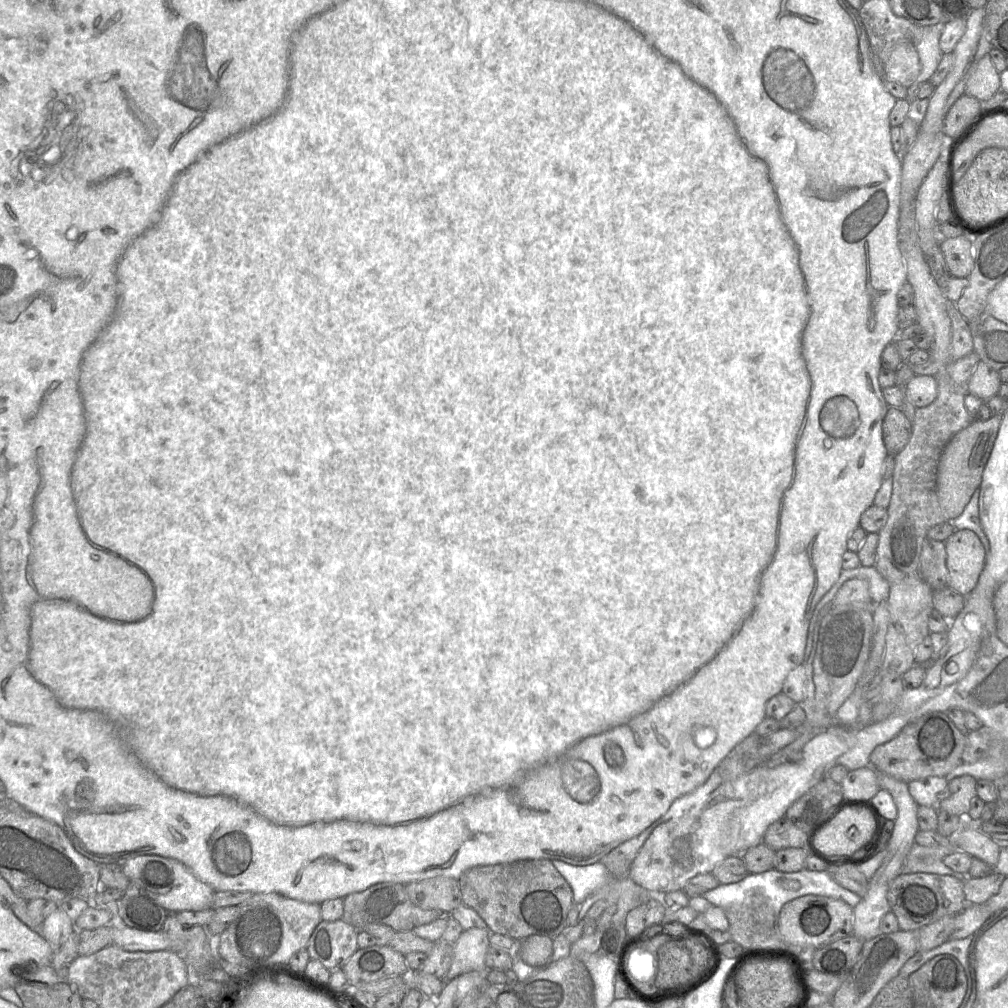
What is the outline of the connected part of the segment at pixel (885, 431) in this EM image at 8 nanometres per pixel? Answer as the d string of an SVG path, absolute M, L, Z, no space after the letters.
M889 406L882 422L882 436L889 456L895 456L908 443L912 423L899 407Z

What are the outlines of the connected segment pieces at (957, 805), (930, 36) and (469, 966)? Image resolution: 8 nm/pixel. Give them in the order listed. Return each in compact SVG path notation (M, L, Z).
M961 775L948 782L946 793L937 808L960 817L967 817L971 802L976 796L976 778L971 775Z
M919 26L914 31L912 43L917 50L921 69L916 81L907 88L906 99L910 102L916 99L918 88L929 81L942 58L940 36L940 26Z
M488 929L464 930L453 944L453 959L445 983L473 970L486 971L485 957L490 946Z

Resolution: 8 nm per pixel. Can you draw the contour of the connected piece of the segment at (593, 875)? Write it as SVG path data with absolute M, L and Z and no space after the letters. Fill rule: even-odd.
M551 860L551 862L571 886L573 903L578 905L605 885L611 877L611 874L602 862L586 866L570 865L560 860Z

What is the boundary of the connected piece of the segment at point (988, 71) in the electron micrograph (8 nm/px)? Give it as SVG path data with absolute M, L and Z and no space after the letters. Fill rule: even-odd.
M984 55L973 67L966 82L965 93L980 101L990 99L1001 90L999 74L990 56Z

